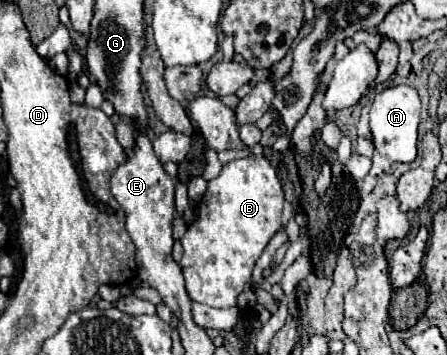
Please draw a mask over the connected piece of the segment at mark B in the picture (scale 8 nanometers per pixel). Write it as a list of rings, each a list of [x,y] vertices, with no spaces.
[[[253,155],[245,159],[235,159],[223,165],[223,171],[217,179],[211,179],[207,185],[207,193],[199,203],[199,215],[189,225],[183,245],[183,259],[179,261],[185,289],[189,297],[197,303],[205,303],[209,307],[235,307],[237,295],[245,289],[251,279],[251,271],[255,261],[261,257],[269,239],[281,229],[281,211],[283,211],[283,189],[277,171],[269,165],[265,157],[255,159]]]

